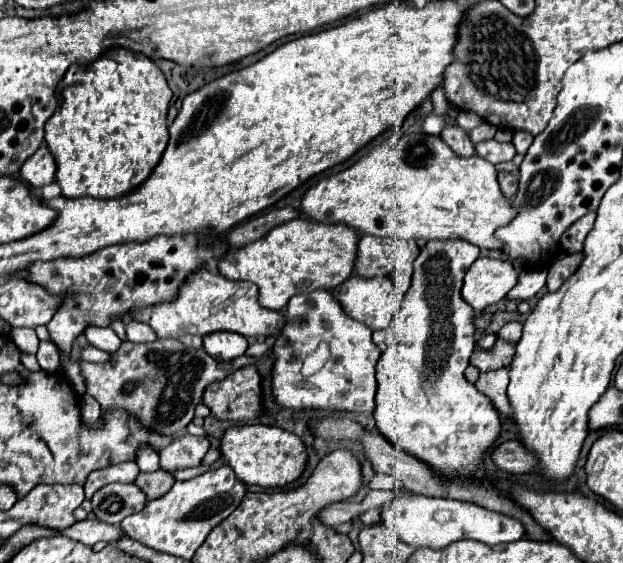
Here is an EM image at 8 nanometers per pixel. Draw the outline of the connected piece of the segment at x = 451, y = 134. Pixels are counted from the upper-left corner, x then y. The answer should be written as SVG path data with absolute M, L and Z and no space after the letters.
M448 126L444 132L442 132L442 140L458 154L458 156L464 156L464 158L470 158L474 156L474 144L470 142L468 134L458 128L458 126Z

